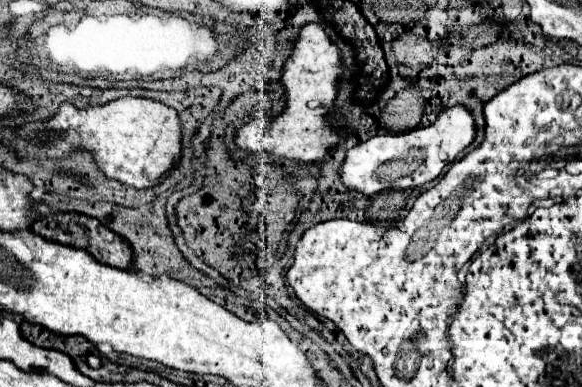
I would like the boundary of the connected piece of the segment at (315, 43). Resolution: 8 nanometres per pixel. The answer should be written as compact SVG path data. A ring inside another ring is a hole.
M307 23L299 29L295 41L291 43L291 53L283 63L279 85L283 87L285 107L271 121L253 119L243 127L235 129L235 145L251 155L267 153L273 159L293 159L293 161L319 161L331 147L339 143L339 135L323 115L329 111L335 93L337 79L341 77L341 57L339 49L329 41L327 33L319 23Z

